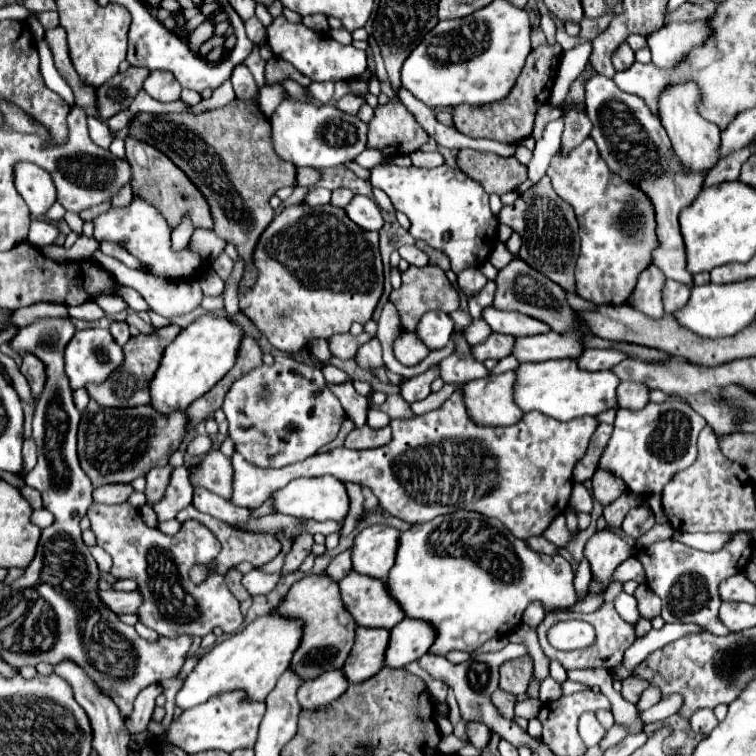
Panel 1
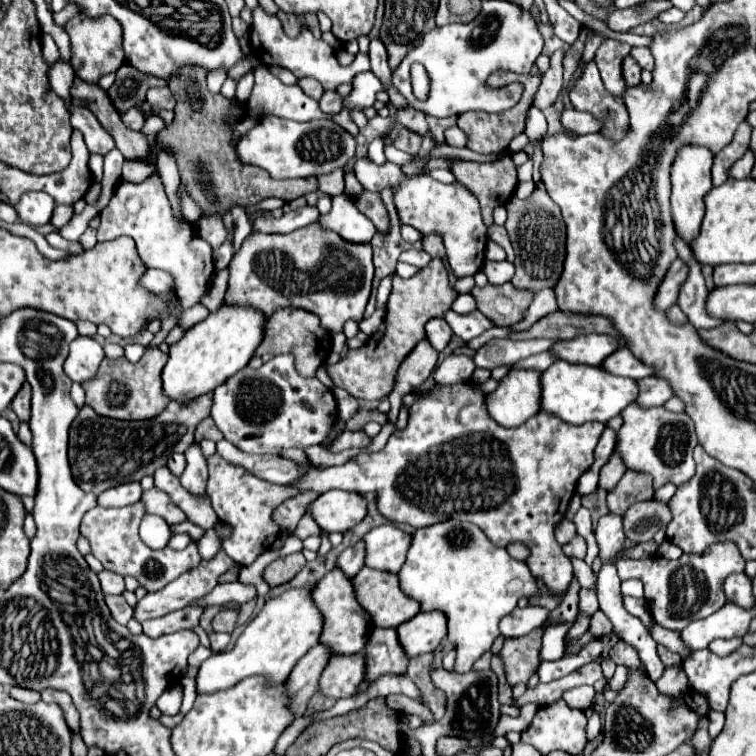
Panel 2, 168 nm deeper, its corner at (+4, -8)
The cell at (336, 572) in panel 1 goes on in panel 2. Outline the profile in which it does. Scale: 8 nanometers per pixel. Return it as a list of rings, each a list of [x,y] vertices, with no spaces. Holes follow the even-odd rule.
[[[358,541],[356,545],[350,545],[340,553],[336,565],[346,573],[346,577],[354,577],[364,567],[364,557],[366,557],[366,547],[362,541]]]

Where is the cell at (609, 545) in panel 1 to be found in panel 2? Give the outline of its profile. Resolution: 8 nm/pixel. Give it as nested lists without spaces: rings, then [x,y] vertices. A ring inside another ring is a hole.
[[[614,513],[602,515],[594,533],[596,533],[598,547],[600,547],[600,557],[604,561],[616,561],[616,555],[624,549],[624,541],[626,541],[622,517]]]

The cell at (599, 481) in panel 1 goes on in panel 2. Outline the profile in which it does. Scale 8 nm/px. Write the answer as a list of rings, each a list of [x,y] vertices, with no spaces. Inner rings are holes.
[[[614,451],[612,457],[610,457],[610,461],[600,471],[600,485],[598,487],[610,491],[610,487],[616,487],[618,479],[622,479],[624,473],[626,473],[626,465],[624,465],[620,453]]]

